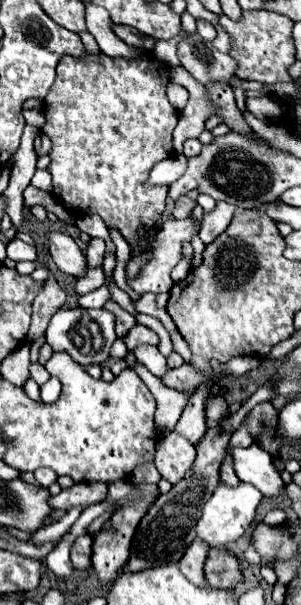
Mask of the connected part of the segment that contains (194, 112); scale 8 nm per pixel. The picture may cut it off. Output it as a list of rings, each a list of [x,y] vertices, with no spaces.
[[[169,68],[169,80],[185,86],[191,94],[191,106],[185,106],[179,124],[173,132],[173,148],[175,154],[183,154],[183,142],[189,138],[197,138],[205,130],[205,120],[211,116],[211,108],[203,96],[203,86],[193,80],[185,68]]]

